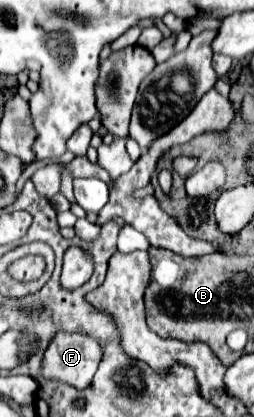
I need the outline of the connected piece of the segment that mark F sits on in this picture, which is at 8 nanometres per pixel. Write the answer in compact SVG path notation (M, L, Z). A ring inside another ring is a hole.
M56 333L44 353L40 377L84 390L92 383L100 359L102 347L96 339L80 333Z

